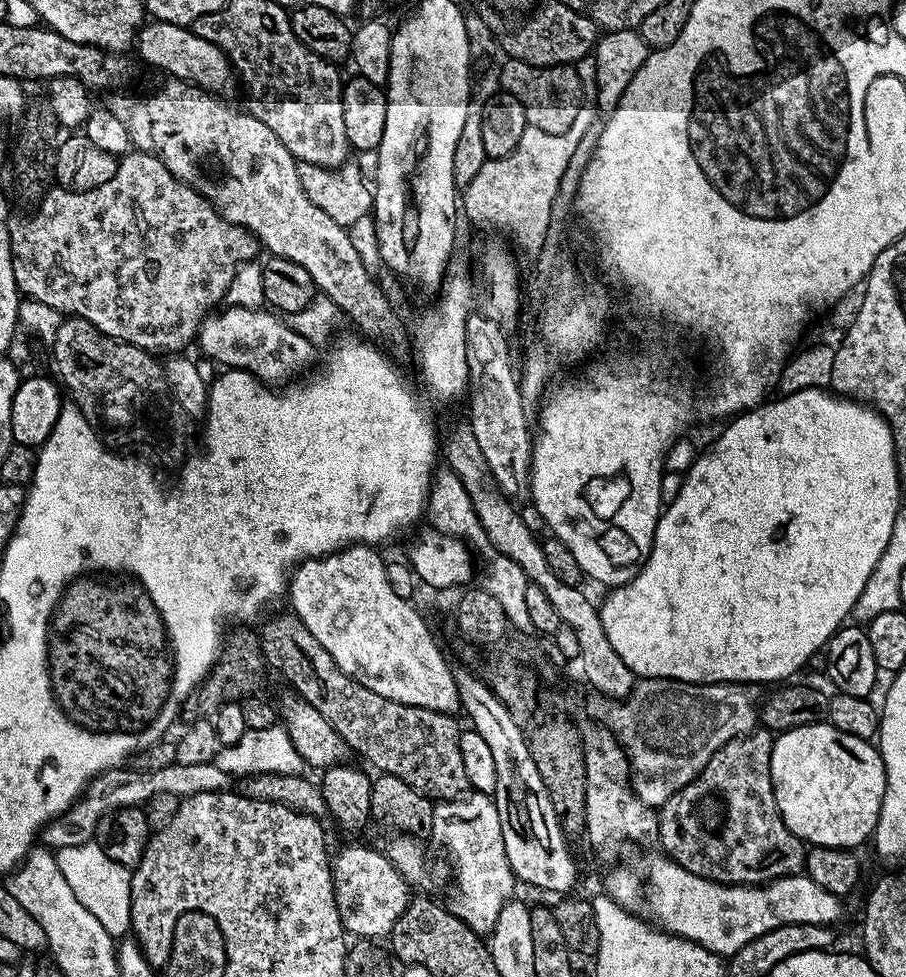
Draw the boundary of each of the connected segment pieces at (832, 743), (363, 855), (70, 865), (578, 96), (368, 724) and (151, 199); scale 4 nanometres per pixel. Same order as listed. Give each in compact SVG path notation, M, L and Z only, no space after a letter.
M827 722L798 726L773 739L770 774L780 816L800 840L817 848L852 850L875 833L884 797L884 763L875 743L842 734Z
M344 848L340 853L335 853L331 861L332 867L332 886L336 895L336 906L340 911L340 920L344 923L345 933L351 934L356 938L380 938L376 936L387 937L392 931L394 922L408 908L410 899L410 885L407 880L401 876L383 851L375 852L372 848Z
M96 840L88 841L80 847L62 847L57 849L54 855L60 872L82 905L96 916L113 938L125 937L131 929L131 871L120 863L114 862L111 855L105 852Z
M508 58L498 68L499 87L514 94L514 98L522 102L530 128L546 130L550 134L562 134L582 110L583 104L580 103L584 100L584 84L576 71L575 67L567 64L539 68L521 60Z
M295 614L287 615L258 628L264 663L269 669L277 668L292 683L291 691L314 706L347 747L349 744L362 759L369 760L377 773L402 778L433 802L452 800L469 791L460 749L462 728L456 725L455 715L406 706L374 694L336 665Z
M129 151L119 157L116 173L110 182L102 182L94 190L85 192L68 192L65 188L53 186L42 198L41 202L31 213L32 220L13 219L10 224L12 235L12 265L16 286L25 297L45 303L61 314L69 317L80 316L90 322L98 331L113 336L125 344L133 344L145 350L155 350L163 354L180 354L185 351L188 343L197 339L200 324L204 317L213 311L212 308L219 300L223 301L228 295L228 287L236 271L243 264L255 261L258 241L251 232L239 228L236 224L226 222L213 208L212 203L204 200L188 184L183 184L177 176L170 174L166 166L156 156L145 152Z

